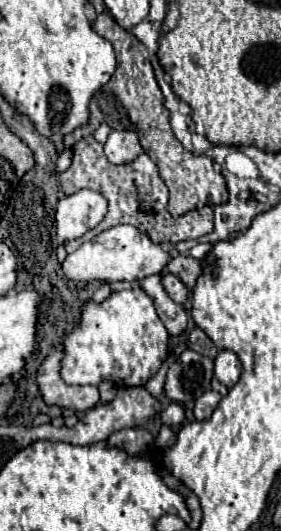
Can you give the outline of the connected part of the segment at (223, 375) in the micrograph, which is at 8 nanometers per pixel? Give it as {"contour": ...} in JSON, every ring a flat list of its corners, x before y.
{"contour":[[220,350,216,360,214,360,214,376,226,386,232,388,242,372,242,364,238,360,238,356,230,350]]}

